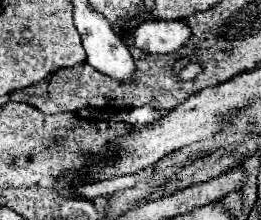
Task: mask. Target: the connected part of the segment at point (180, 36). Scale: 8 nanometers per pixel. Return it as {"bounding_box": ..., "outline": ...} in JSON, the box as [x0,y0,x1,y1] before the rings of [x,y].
{"bounding_box":[133,20,191,52],"outline":[[[151,20],[135,30],[133,44],[145,52],[177,52],[191,36],[191,28],[181,20]]]}

